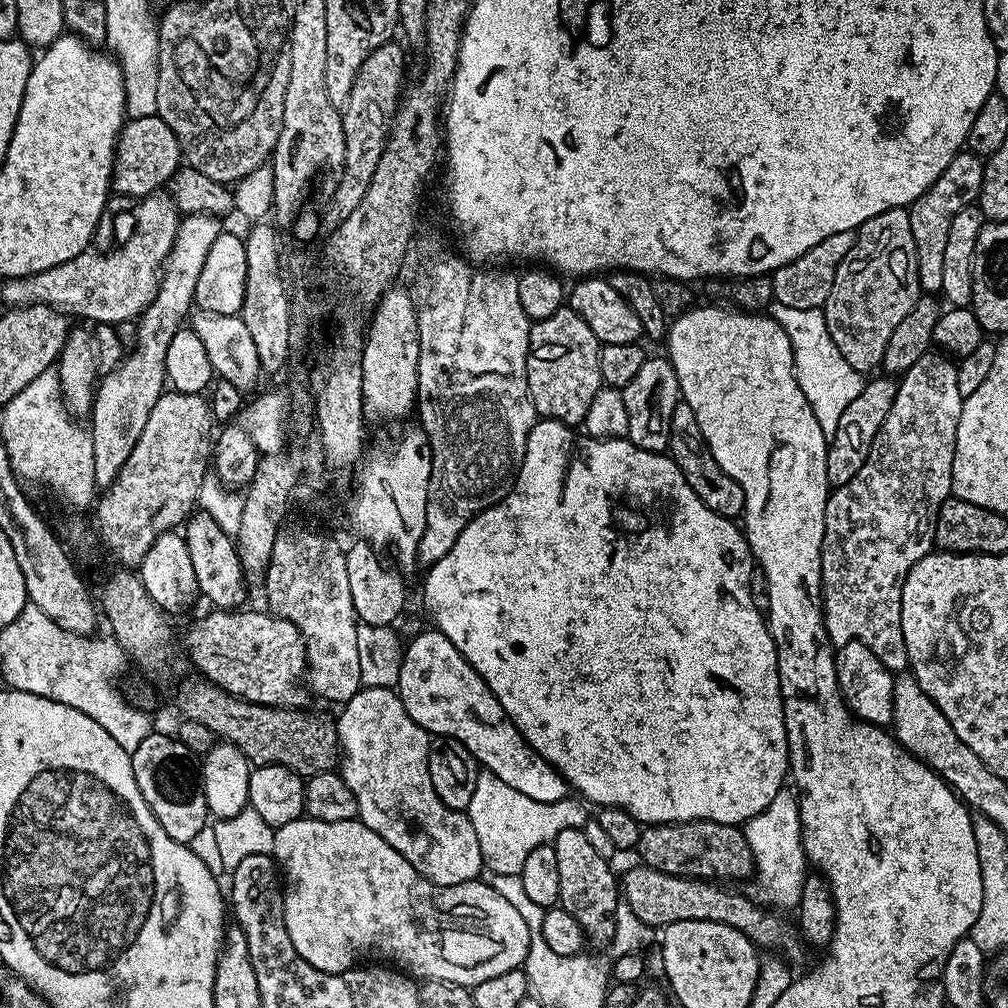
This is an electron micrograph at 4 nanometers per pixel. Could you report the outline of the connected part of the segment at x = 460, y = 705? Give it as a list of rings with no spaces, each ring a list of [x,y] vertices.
[[[440,631],[420,632],[412,641],[407,641],[403,649],[398,695],[406,706],[406,714],[410,714],[410,718],[414,718],[414,722],[422,726],[425,732],[436,738],[447,738],[467,748],[487,771],[502,778],[502,782],[518,790],[518,794],[526,794],[526,798],[534,798],[534,802],[547,804],[563,800],[569,795],[570,785],[564,775],[553,764],[546,762],[546,758],[532,751],[484,679],[472,669],[454,642],[450,642],[450,638],[443,636]]]

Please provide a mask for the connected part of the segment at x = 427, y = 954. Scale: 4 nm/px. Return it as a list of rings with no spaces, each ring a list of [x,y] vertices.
[[[301,818],[286,822],[275,833],[271,855],[282,873],[282,923],[290,934],[290,942],[294,942],[294,950],[318,970],[344,972],[367,961],[364,959],[369,952],[380,959],[377,961],[387,962],[416,978],[475,986],[520,968],[527,958],[530,930],[506,898],[480,880],[454,886],[430,882],[359,819],[322,822]]]

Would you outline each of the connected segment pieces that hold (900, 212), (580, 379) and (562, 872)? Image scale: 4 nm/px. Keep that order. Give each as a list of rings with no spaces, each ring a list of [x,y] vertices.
[[[891,208],[867,220],[856,232],[856,245],[838,266],[834,274],[834,286],[830,286],[830,294],[822,309],[830,338],[834,338],[834,346],[842,350],[842,358],[846,358],[846,362],[850,362],[850,366],[862,374],[868,374],[871,368],[879,369],[884,363],[886,342],[890,342],[890,334],[894,334],[898,322],[902,322],[902,318],[914,310],[914,302],[918,302],[921,294],[908,208]]]
[[[563,306],[545,320],[535,321],[528,330],[528,356],[526,357],[526,374],[528,375],[528,397],[532,400],[541,417],[557,420],[569,426],[583,425],[586,410],[594,402],[594,394],[602,387],[598,370],[600,340],[594,338],[594,330],[574,314],[570,307]]]
[[[567,828],[566,830],[562,830],[556,835],[555,841],[552,844],[552,849],[554,850],[554,854],[558,854],[558,886],[560,887],[560,898],[558,901],[559,907],[565,908],[568,913],[571,914],[574,918],[578,918],[578,922],[582,926],[582,930],[584,931],[585,941],[589,945],[592,944],[593,949],[596,950],[604,950],[608,943],[611,942],[612,937],[614,936],[614,928],[615,928],[615,910],[616,905],[618,903],[618,876],[612,872],[609,861],[606,861],[602,858],[602,854],[598,854],[598,850],[594,850],[594,846],[590,846],[590,841],[586,838],[586,834],[584,833],[583,828]]]

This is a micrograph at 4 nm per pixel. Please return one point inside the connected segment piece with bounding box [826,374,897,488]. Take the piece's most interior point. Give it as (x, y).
(847, 451)

